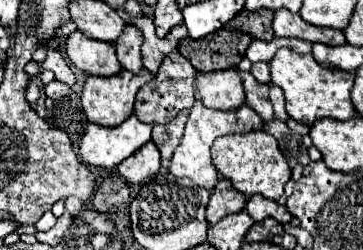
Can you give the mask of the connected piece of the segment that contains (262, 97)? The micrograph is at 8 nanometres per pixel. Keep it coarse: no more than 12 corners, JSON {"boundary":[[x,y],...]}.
{"boundary":[[237,72],[245,88],[245,104],[265,122],[273,120],[269,84],[251,72]]}

